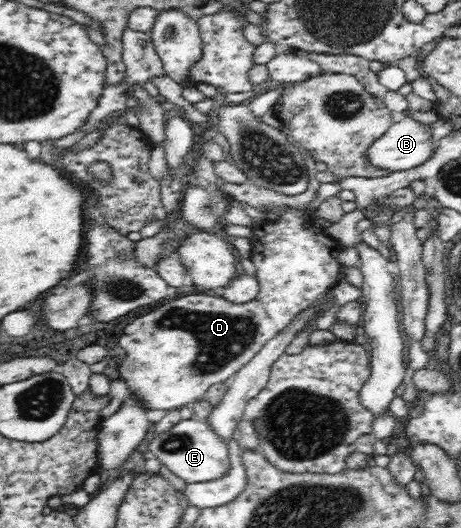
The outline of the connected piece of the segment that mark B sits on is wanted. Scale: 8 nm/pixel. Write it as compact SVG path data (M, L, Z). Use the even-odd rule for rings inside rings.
M409 116L398 123L392 123L387 131L373 141L373 145L365 150L365 162L377 169L385 169L385 172L408 171L408 169L422 165L431 157L438 148L438 143L430 140L428 126L411 120Z

